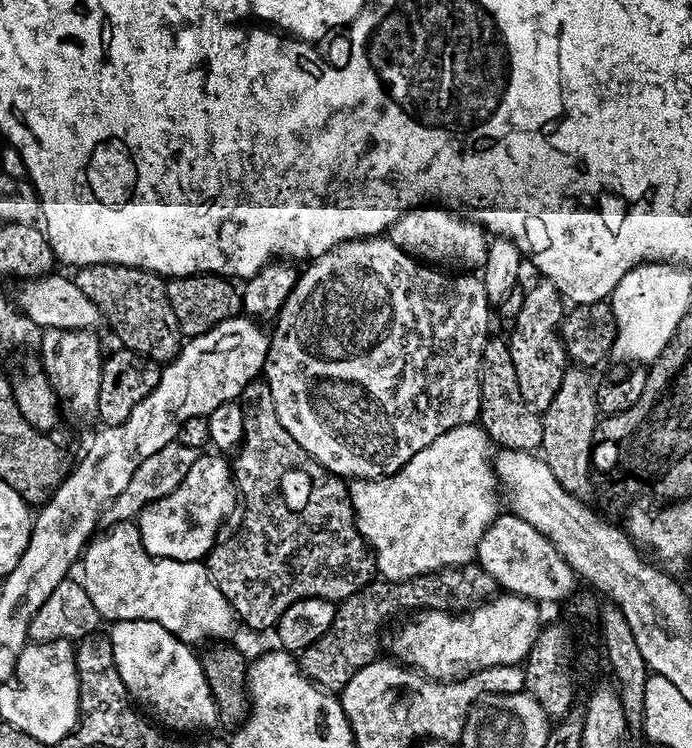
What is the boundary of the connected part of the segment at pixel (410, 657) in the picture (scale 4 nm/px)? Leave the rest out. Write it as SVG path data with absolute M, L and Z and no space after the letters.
M497 594L490 600L478 604L467 612L459 614L454 612L430 612L420 610L415 613L409 624L404 624L396 632L392 640L391 655L399 663L411 666L419 670L423 675L434 679L449 681L453 678L463 678L472 675L473 672L480 672L484 668L493 668L503 664L519 665L527 661L528 651L535 644L540 636L542 619L540 620L541 605L534 600L528 600L525 596L513 596L511 594Z

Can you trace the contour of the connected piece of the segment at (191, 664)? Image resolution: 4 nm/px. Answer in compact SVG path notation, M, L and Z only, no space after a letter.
M117 620L111 628L114 662L118 666L118 674L122 674L122 682L128 695L137 705L145 704L161 720L159 723L165 729L177 728L180 732L188 732L191 728L217 727L216 703L210 694L206 674L202 674L200 657L189 645L170 634L170 630L158 626L158 622L149 620Z

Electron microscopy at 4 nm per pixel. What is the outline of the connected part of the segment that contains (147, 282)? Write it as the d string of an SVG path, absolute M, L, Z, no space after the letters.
M85 264L75 269L78 290L98 306L103 323L116 331L119 343L131 352L137 352L157 362L167 362L179 354L182 337L178 318L170 310L170 298L165 277L144 268L121 264Z

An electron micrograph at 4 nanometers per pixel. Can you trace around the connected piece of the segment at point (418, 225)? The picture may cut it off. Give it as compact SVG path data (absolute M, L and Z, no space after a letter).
M421 206L403 212L388 229L386 236L407 256L414 256L429 266L455 270L460 274L472 274L483 269L490 243L483 227L475 220L443 206Z

